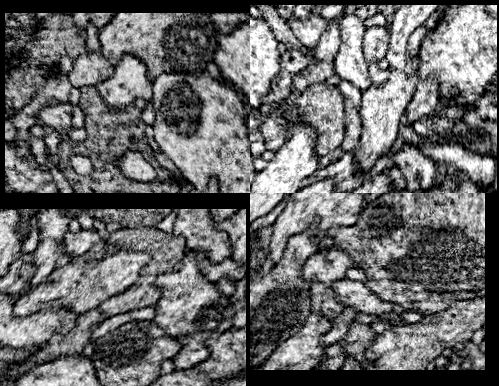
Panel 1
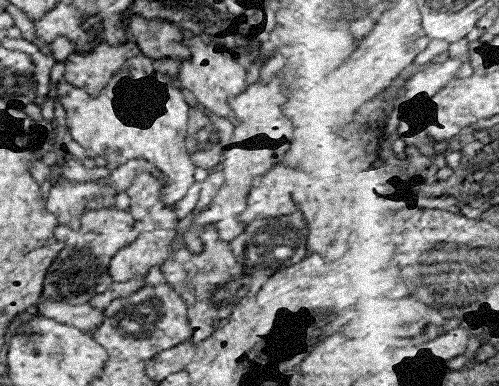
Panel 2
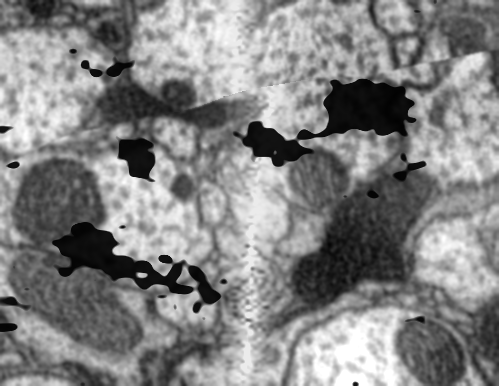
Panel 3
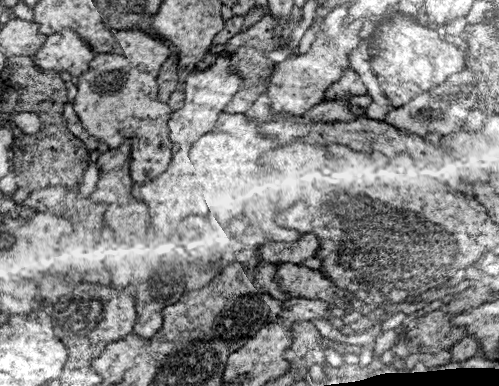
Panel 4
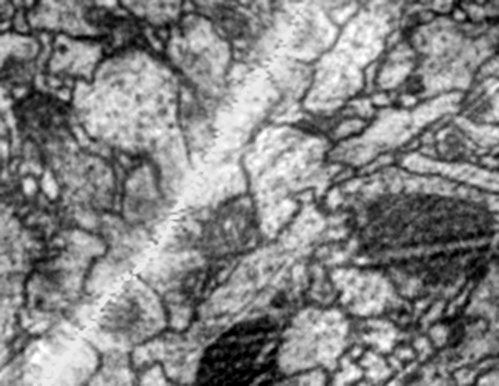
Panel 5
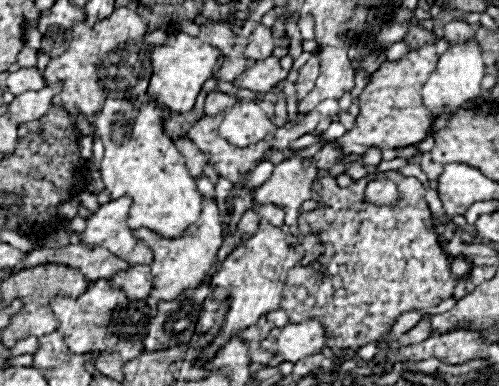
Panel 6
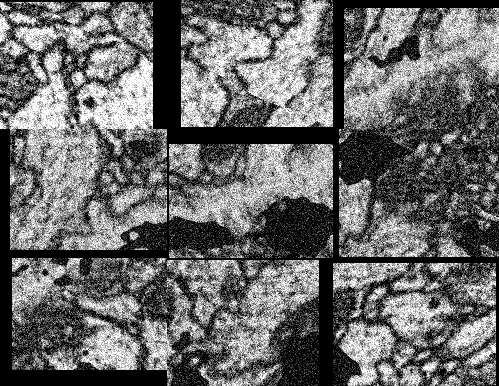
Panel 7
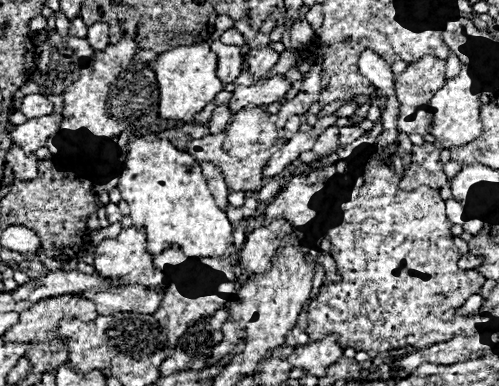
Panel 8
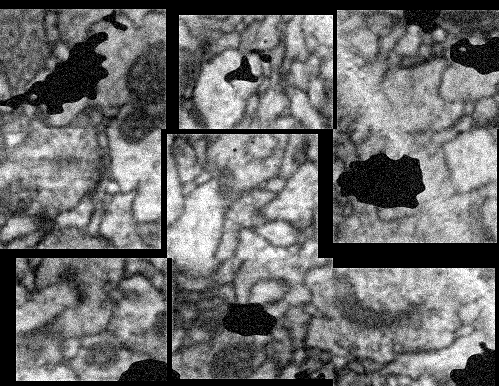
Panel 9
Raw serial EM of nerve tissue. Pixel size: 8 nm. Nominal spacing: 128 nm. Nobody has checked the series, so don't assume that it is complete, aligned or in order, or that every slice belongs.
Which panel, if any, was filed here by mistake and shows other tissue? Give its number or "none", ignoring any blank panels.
3

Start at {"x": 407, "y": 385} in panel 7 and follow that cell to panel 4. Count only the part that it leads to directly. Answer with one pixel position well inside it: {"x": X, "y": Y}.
{"x": 307, "y": 345}

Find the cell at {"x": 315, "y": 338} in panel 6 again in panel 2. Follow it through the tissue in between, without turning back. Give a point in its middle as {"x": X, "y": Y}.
{"x": 402, "y": 322}

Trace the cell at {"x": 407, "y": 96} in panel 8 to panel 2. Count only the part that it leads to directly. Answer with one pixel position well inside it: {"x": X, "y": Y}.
{"x": 479, "y": 98}

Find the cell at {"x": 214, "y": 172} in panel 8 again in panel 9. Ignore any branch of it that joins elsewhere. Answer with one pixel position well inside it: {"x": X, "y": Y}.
{"x": 190, "y": 169}

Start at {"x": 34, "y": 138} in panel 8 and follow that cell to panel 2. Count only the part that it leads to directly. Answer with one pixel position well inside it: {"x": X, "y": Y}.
{"x": 91, "y": 71}

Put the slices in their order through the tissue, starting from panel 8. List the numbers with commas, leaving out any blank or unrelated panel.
8, 6, 9, 1, 4, 5, 2, 7

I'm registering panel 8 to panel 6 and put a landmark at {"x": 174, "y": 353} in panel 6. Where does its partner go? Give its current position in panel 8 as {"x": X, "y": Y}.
{"x": 201, "y": 363}

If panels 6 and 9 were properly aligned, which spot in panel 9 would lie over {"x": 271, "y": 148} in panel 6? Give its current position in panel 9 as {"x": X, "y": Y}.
{"x": 279, "y": 172}

